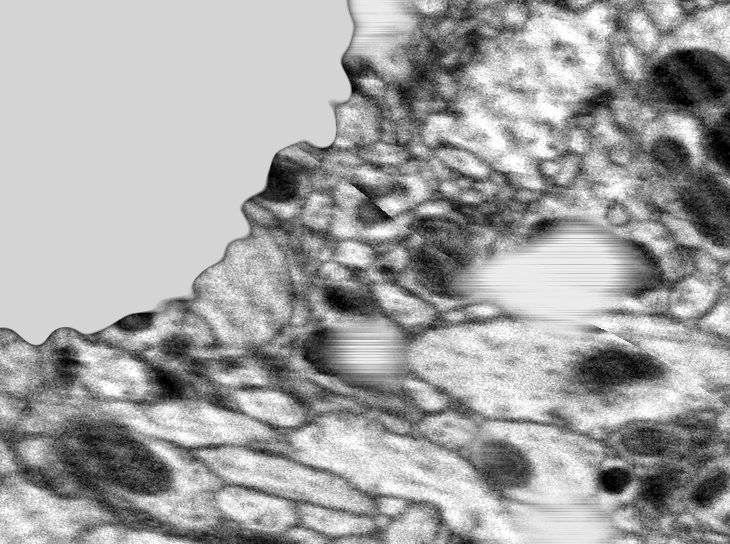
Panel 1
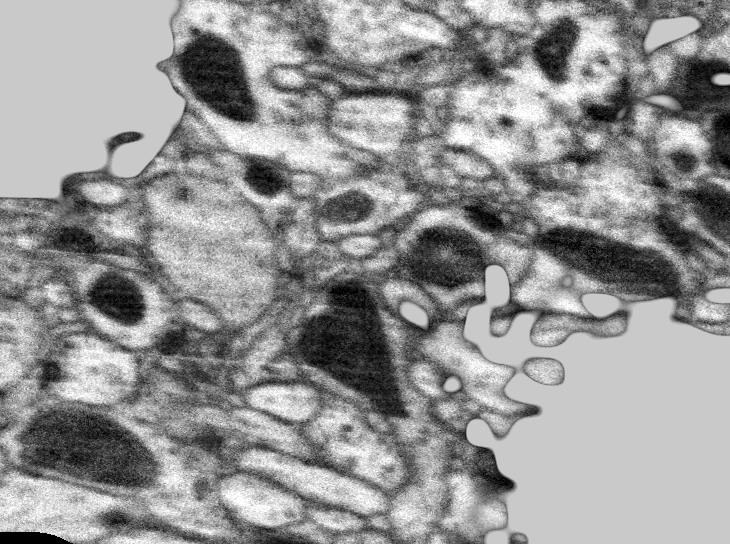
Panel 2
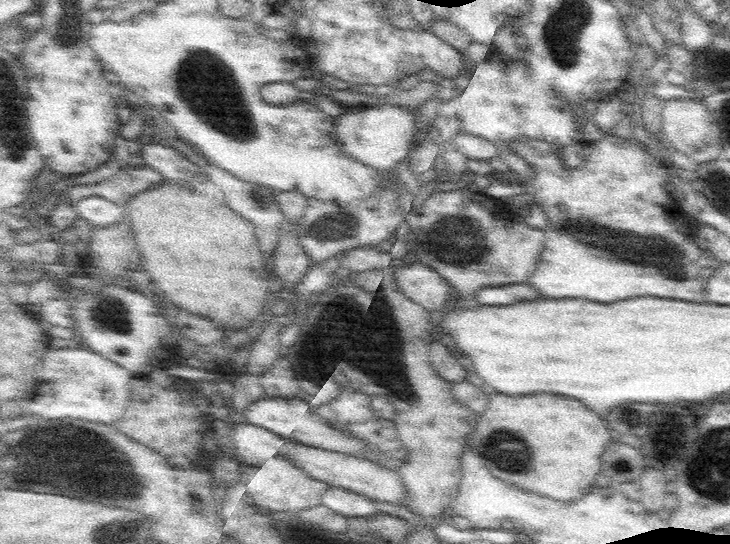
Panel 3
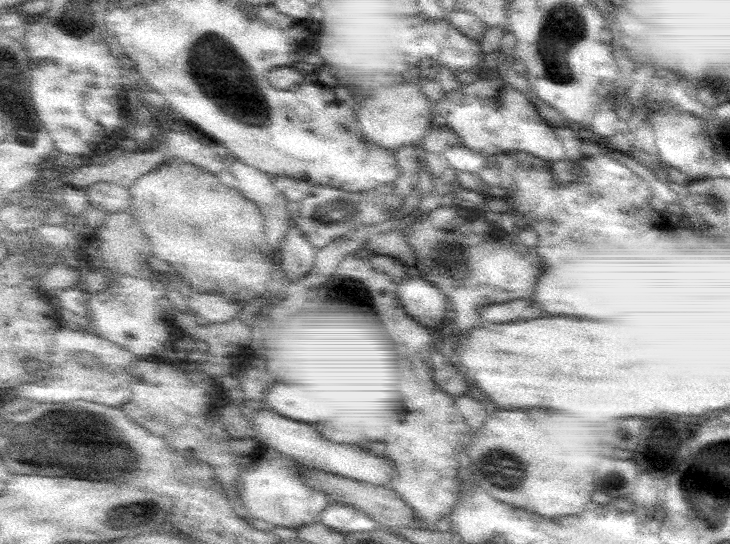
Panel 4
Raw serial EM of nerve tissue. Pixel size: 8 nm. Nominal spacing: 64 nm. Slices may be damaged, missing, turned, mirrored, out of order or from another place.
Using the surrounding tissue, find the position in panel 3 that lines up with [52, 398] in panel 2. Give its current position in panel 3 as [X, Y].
[44, 414]

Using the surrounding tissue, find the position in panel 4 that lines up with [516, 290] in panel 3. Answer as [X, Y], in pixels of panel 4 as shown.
[508, 306]

